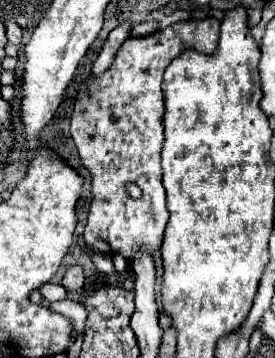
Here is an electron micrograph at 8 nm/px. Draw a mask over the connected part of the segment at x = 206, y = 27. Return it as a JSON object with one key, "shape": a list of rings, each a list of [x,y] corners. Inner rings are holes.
{"shape":[[[195,19],[195,21],[177,21],[165,29],[159,29],[145,37],[129,37],[115,55],[113,65],[101,73],[91,75],[89,83],[81,85],[75,99],[75,111],[71,117],[71,137],[77,145],[81,163],[93,175],[93,201],[85,225],[85,245],[93,253],[105,255],[123,255],[127,261],[125,273],[135,277],[133,261],[139,251],[159,257],[163,243],[165,225],[169,221],[169,211],[165,207],[165,189],[161,183],[161,147],[163,147],[163,73],[167,65],[185,49],[197,49],[199,53],[213,53],[219,43],[219,21],[217,19]],[[135,183],[141,189],[141,197],[133,199],[127,193],[127,185]]]}

